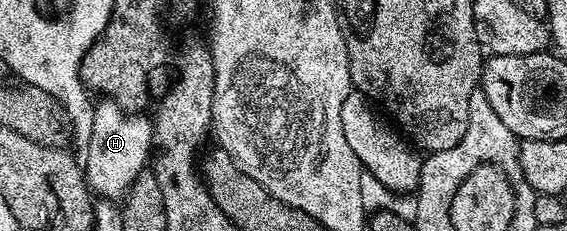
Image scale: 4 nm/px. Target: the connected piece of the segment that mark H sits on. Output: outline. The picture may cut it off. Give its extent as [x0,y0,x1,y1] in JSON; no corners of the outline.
[85,100,153,200]

